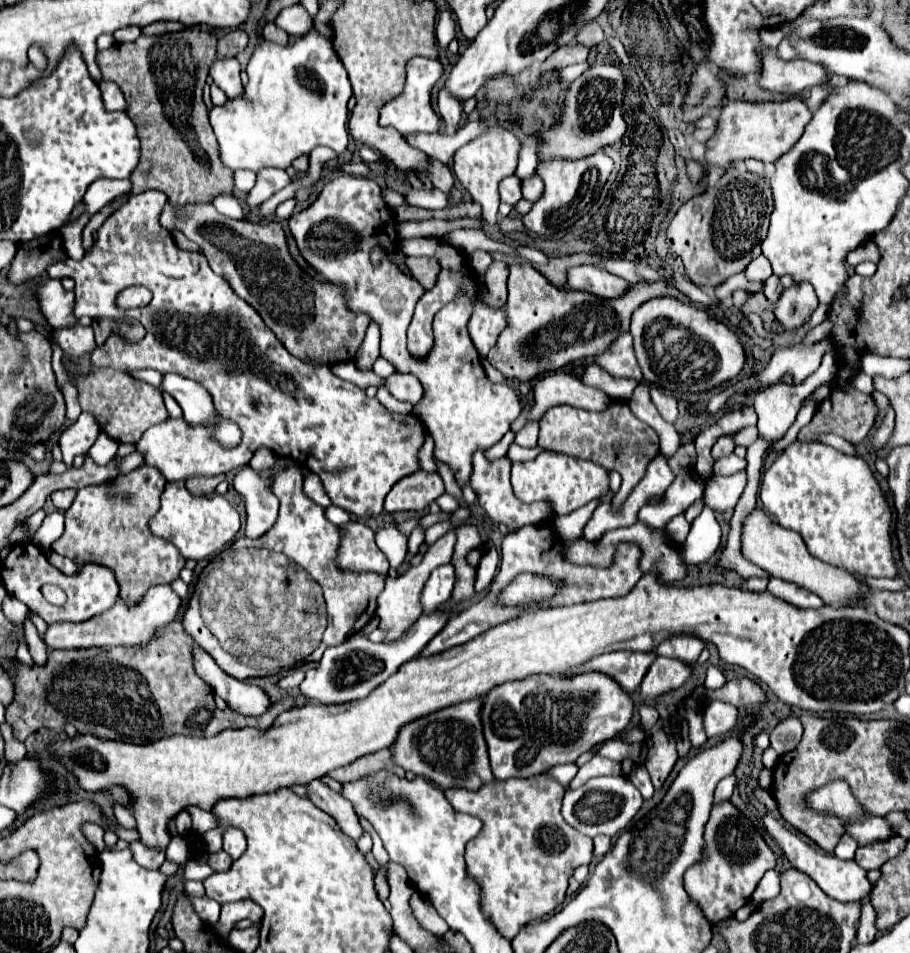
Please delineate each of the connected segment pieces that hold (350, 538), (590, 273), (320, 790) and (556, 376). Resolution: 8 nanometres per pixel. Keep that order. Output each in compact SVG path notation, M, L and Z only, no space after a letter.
M359 520L341 526L343 542L339 548L337 564L355 572L387 574L389 560L375 544L375 532Z
M577 266L569 268L565 288L591 292L601 298L617 298L629 288L629 284L615 274L601 270L601 266Z
M313 780L311 784L307 784L307 788L309 788L309 800L311 800L317 808L325 810L331 818L335 818L335 822L339 824L339 828L341 828L351 840L359 840L359 838L363 836L365 830L361 828L359 818L357 818L357 814L353 812L351 804L349 804L343 796L339 796L339 794L333 792L333 790L329 790L321 780Z
M555 370L545 374L535 384L533 402L535 406L529 412L529 418L539 420L547 408L559 406L559 404L569 404L575 408L591 410L591 412L603 412L609 408L609 402L613 402L613 398L599 388L581 384L573 374Z

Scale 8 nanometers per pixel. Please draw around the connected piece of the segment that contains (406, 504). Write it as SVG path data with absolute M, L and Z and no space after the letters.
M413 472L401 478L385 498L385 512L423 512L445 492L443 480L435 472Z

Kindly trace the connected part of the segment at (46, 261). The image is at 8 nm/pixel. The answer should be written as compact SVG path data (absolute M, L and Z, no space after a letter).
M47 234L37 240L25 242L19 246L15 260L9 270L9 280L13 284L21 284L29 278L41 276L51 264L65 258L63 242L59 240L59 234Z

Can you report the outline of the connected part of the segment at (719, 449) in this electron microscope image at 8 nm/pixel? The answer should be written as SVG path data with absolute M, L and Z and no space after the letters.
M729 434L729 436L721 436L719 440L717 440L717 444L713 446L713 458L717 460L717 458L721 458L723 454L731 454L733 450L735 450L735 440L733 440L733 436Z

